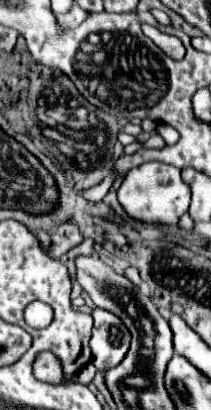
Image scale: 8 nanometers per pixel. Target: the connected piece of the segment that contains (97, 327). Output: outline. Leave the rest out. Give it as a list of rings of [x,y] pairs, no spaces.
[[[96,308],[92,312],[94,328],[90,338],[90,350],[92,350],[92,364],[98,370],[108,370],[118,366],[130,346],[130,332],[122,324],[122,320],[102,308]]]

